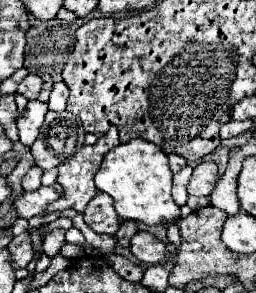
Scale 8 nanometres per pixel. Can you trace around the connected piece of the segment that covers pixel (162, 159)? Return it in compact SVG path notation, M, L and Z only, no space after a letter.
M134 138L126 144L112 148L104 160L100 170L94 176L94 184L100 192L106 192L114 198L116 212L122 220L134 220L144 224L160 224L162 220L178 220L180 206L172 200L172 172L168 168L168 156L148 140Z

